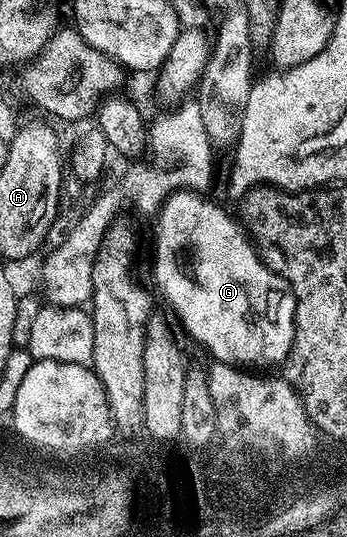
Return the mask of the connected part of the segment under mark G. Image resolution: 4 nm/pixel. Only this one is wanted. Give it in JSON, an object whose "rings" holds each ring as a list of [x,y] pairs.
{"rings":[[[182,191],[177,194],[176,199],[178,199],[178,205],[172,205],[172,203],[166,203],[162,205],[160,209],[158,209],[156,213],[156,219],[158,219],[158,222],[154,225],[154,285],[156,288],[159,289],[160,292],[162,292],[162,297],[164,300],[167,301],[168,304],[171,305],[172,308],[174,308],[174,313],[176,316],[178,316],[178,321],[180,324],[183,325],[184,328],[186,328],[186,333],[188,336],[191,337],[194,341],[199,341],[200,344],[203,345],[204,348],[207,349],[208,352],[211,353],[212,356],[214,356],[213,360],[215,362],[221,363],[223,365],[232,365],[235,367],[258,367],[254,365],[278,365],[281,366],[283,362],[285,362],[285,359],[287,355],[290,353],[290,348],[292,347],[292,343],[294,342],[294,315],[298,312],[298,298],[294,296],[294,290],[291,289],[290,283],[283,279],[279,273],[273,273],[272,270],[270,270],[266,266],[266,262],[262,260],[261,257],[258,255],[258,250],[247,230],[243,228],[241,224],[237,220],[234,221],[232,218],[229,217],[228,214],[225,213],[224,210],[221,209],[220,206],[217,205],[214,201],[209,201],[208,196],[203,195],[201,192],[193,192],[193,191]]]}

